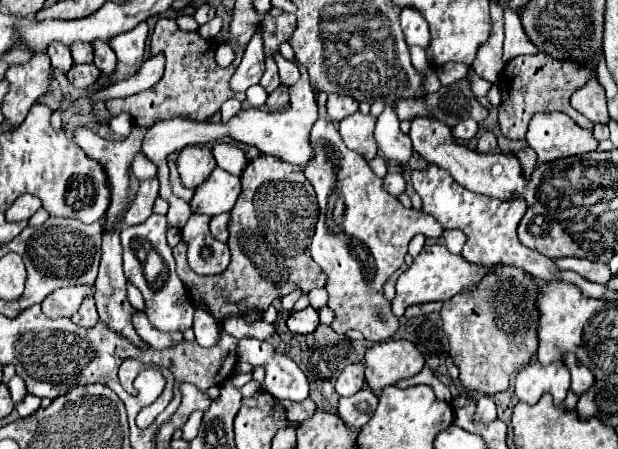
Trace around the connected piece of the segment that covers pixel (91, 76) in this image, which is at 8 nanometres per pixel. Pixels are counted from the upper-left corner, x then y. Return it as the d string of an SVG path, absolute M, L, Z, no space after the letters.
M73 65L71 71L67 73L67 79L77 89L89 89L91 85L97 83L99 75L101 71L95 65Z

